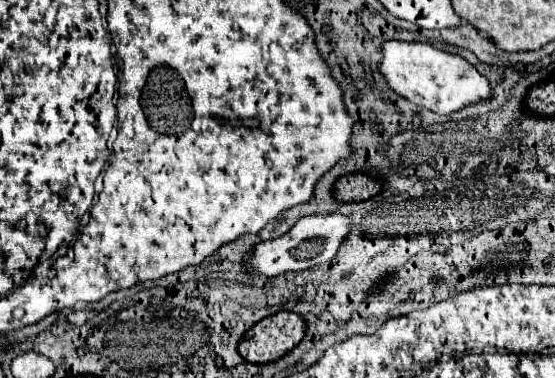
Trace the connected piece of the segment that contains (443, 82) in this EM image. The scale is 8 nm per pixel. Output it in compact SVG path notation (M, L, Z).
M385 42L383 62L379 64L379 68L393 92L437 114L451 114L493 96L489 80L479 74L473 64L457 54L443 52L429 42Z

